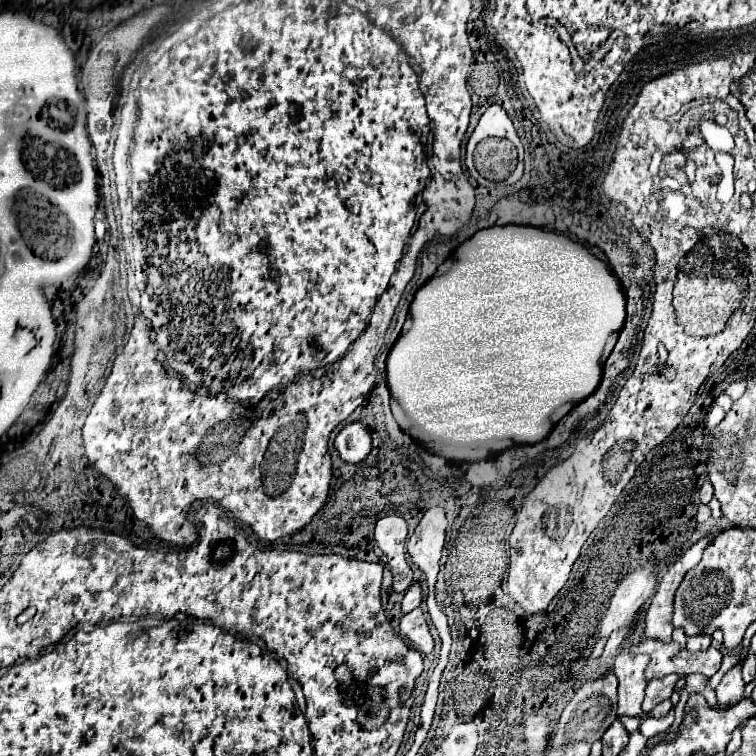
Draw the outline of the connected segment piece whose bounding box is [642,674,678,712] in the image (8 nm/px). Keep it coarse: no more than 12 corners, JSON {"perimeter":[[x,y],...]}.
{"perimeter":[[676,674],[646,686],[642,710],[650,712],[674,692]]}

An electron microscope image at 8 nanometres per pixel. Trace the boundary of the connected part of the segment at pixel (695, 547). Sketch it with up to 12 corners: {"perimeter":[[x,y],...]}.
{"perimeter":[[712,536],[692,544],[662,576],[644,636],[672,640],[674,594]]}

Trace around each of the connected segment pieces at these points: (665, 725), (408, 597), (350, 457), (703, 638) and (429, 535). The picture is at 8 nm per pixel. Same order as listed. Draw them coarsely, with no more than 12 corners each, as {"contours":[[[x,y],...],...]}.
{"contours":[[[674,710],[662,718],[648,718],[638,732],[646,738],[666,732],[674,722]],[[412,584],[402,600],[402,612],[422,602],[420,584]],[[360,422],[344,426],[334,446],[344,462],[362,462],[372,448]],[[694,634],[686,642],[686,650],[704,652],[712,644],[710,634]],[[430,508],[408,540],[412,562],[434,598],[444,546],[444,508]]]}

